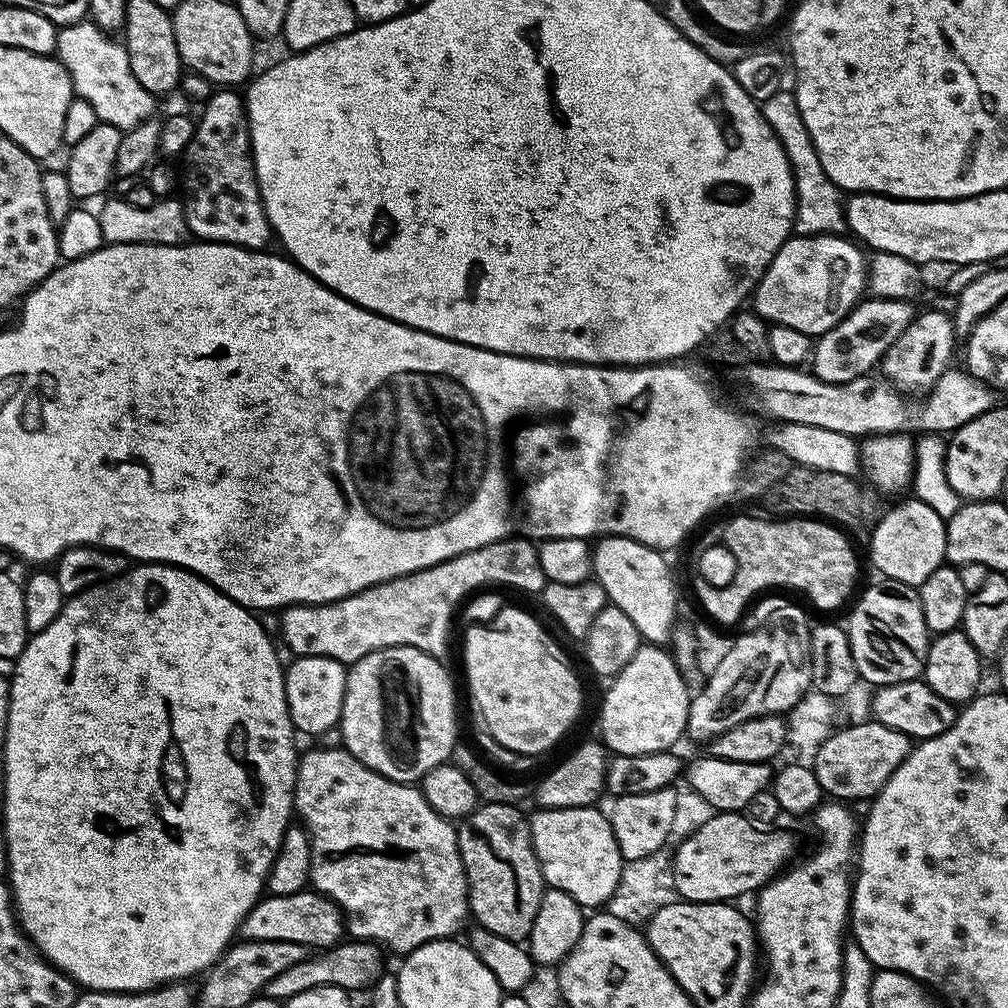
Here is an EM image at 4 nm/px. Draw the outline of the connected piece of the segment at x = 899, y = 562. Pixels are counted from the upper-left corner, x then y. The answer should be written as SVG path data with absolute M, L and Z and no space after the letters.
M915 498L890 509L872 532L872 564L881 572L879 575L913 586L926 582L926 578L945 563L945 523L945 517L934 514L926 502Z

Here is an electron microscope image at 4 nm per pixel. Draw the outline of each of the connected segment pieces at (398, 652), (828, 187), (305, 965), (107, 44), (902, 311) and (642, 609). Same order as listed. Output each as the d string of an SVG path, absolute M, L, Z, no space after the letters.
M383 648L363 656L347 669L346 694L339 730L343 747L370 770L399 784L415 785L426 773L451 757L456 737L456 692L441 661L417 648Z
M782 90L774 94L770 99L763 101L762 111L792 167L792 181L796 191L795 235L819 236L843 233L846 225L841 189L837 188L834 181L822 170L816 147L810 138L810 130L806 130L806 122L802 122L802 110L798 110L795 91Z
M345 939L335 948L309 955L308 959L298 962L295 966L290 966L288 969L282 970L282 974L270 978L270 982L266 982L263 995L283 1002L306 990L322 986L342 988L347 993L352 993L359 988L368 988L376 977L381 975L383 968L380 967L383 966L384 960L380 955L382 955L381 949L369 941Z
M91 19L63 25L56 36L55 55L71 76L73 93L94 106L99 123L127 130L138 126L143 120L153 119L157 97L146 90L138 78L134 78L123 43L92 23Z
M890 298L861 299L860 303L830 329L826 335L815 341L810 357L810 371L822 382L841 384L859 376L867 376L884 359L886 350L898 342L902 330L918 315L918 308L911 299L891 300Z
M602 536L591 549L594 579L606 590L611 607L622 610L640 632L641 641L664 646L673 639L676 621L676 584L663 551L634 538Z

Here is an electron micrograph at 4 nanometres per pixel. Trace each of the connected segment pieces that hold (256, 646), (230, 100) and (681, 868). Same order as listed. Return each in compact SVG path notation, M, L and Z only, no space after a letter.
M137 563L129 567L127 572L118 578L107 580L105 584L96 584L92 588L80 592L76 596L65 599L62 610L50 626L41 632L29 635L28 645L22 654L16 657L14 667L16 673L10 676L10 710L6 738L2 741L4 748L4 836L2 842L8 851L8 871L6 883L12 890L12 902L17 921L32 945L40 951L41 956L49 964L59 968L65 976L76 981L81 989L94 992L149 992L151 988L160 988L163 984L175 984L187 981L187 976L199 977L228 951L233 943L232 935L241 931L246 914L265 895L268 875L272 869L274 858L278 854L278 846L282 842L282 834L288 829L294 816L294 797L296 795L296 765L298 751L290 710L286 702L284 689L285 665L280 664L280 656L272 645L266 629L260 625L255 611L242 607L234 602L225 592L220 592L214 585L207 584L201 576L188 572L185 568L175 568L173 564Z
M216 90L205 101L204 108L196 120L194 138L182 157L184 163L184 196L182 203L186 222L192 236L200 242L213 244L233 244L239 248L264 250L269 247L268 239L273 239L272 223L264 209L260 197L260 187L256 181L256 164L252 160L252 135L248 133L248 109L243 95L236 90Z
M721 812L675 845L670 880L685 901L694 904L732 902L743 892L755 893L789 867L796 840L788 832L774 832L752 823L747 815Z

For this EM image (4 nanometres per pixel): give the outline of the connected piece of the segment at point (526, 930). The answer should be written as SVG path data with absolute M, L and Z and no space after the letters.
M481 803L476 811L463 817L456 830L456 841L460 857L464 863L464 873L468 879L468 911L477 925L507 940L527 941L534 926L534 914L546 891L544 875L532 845L532 835L528 829L529 817L520 813L515 804Z

